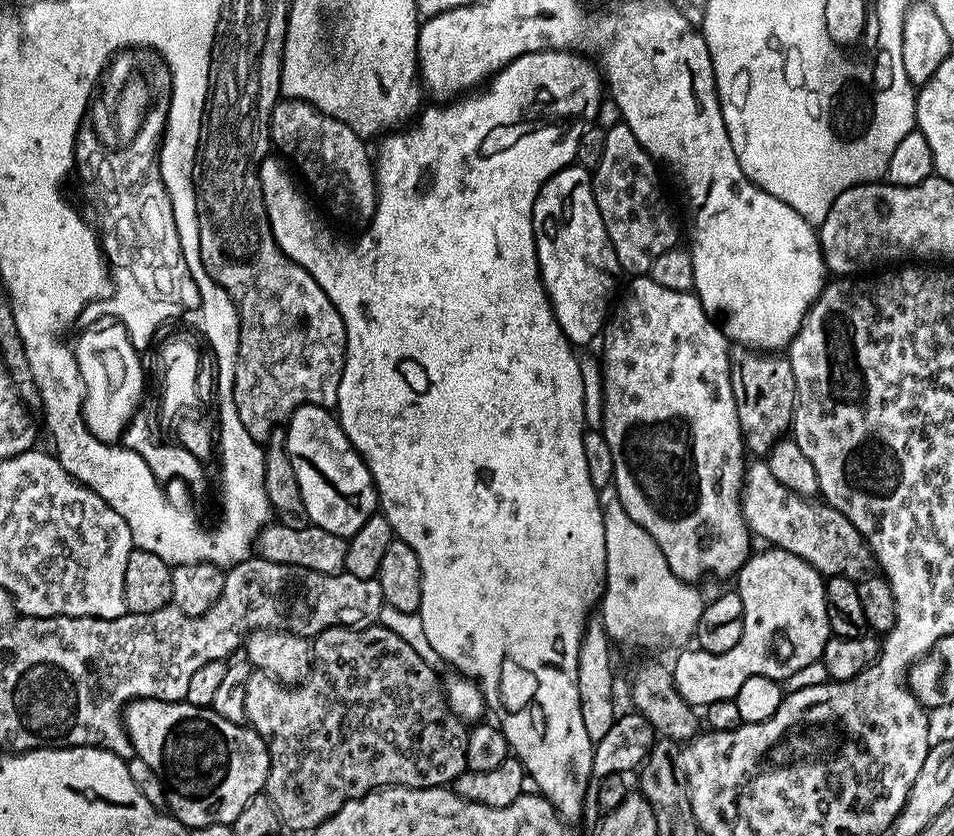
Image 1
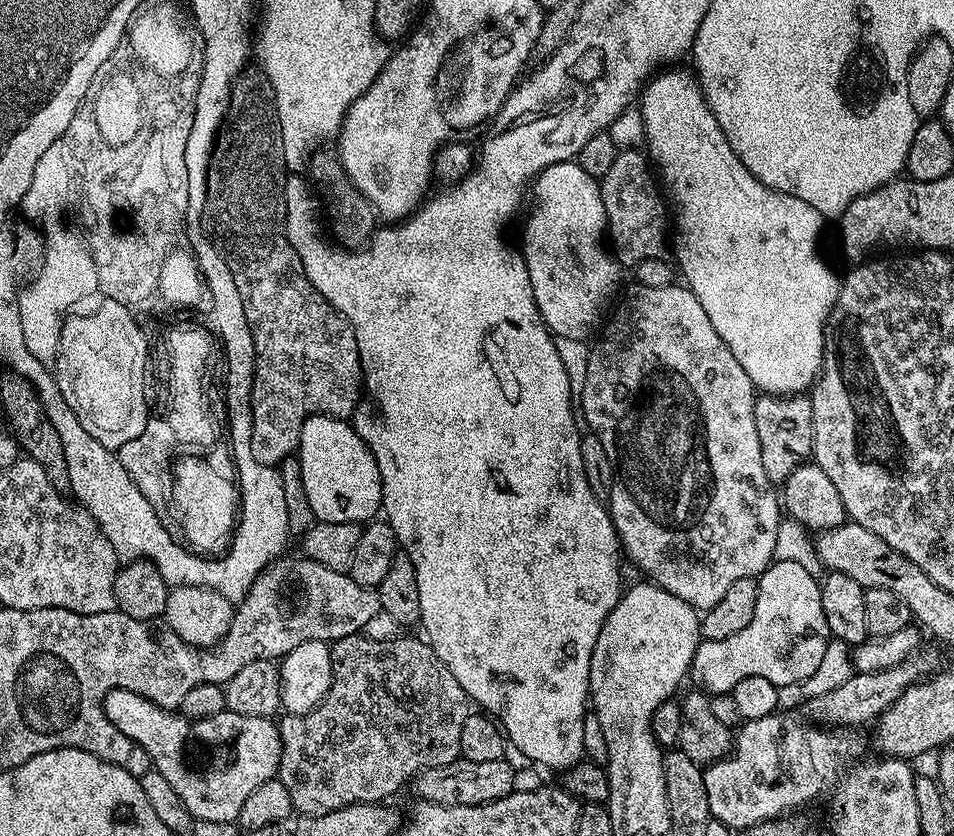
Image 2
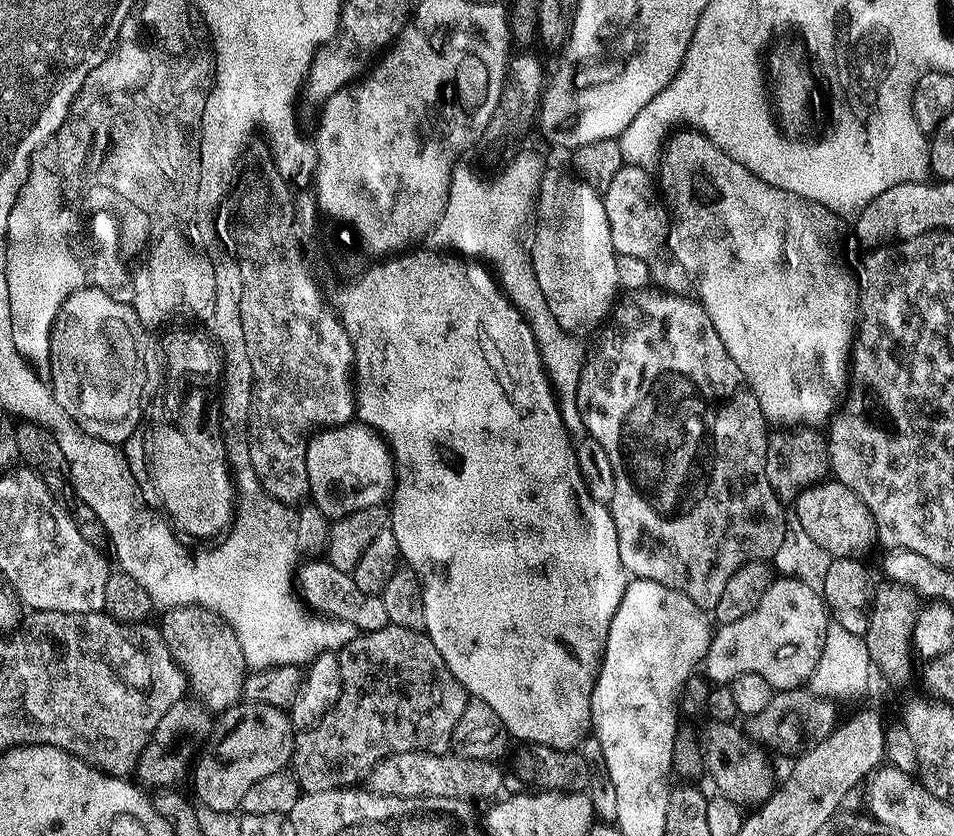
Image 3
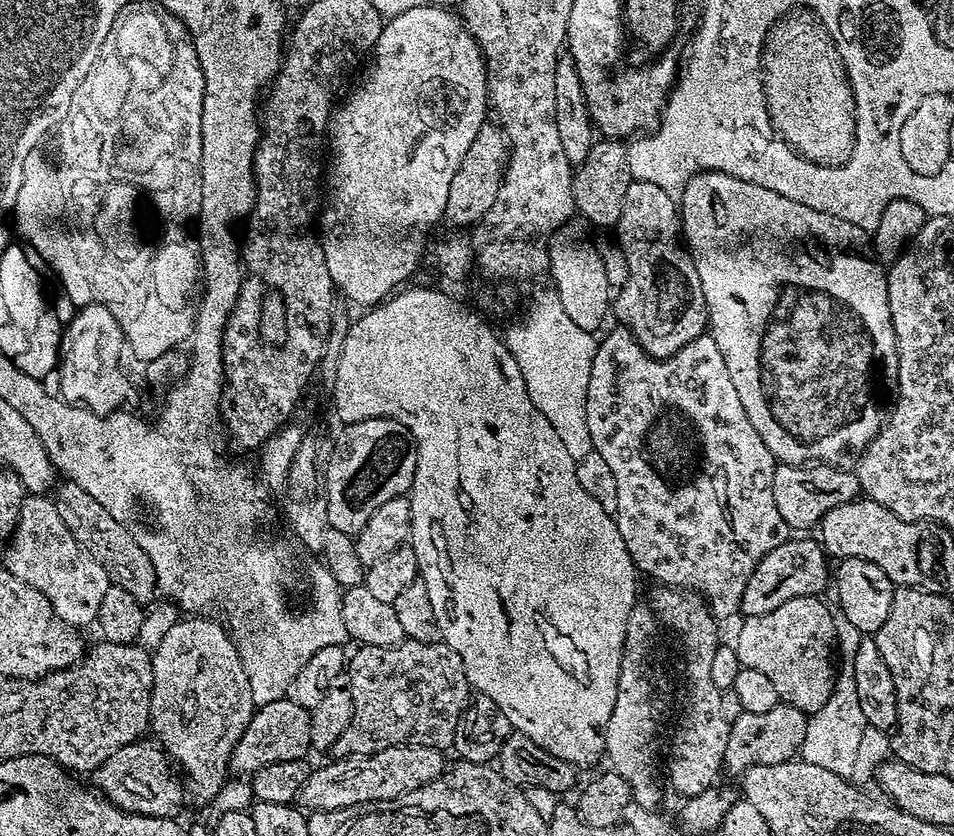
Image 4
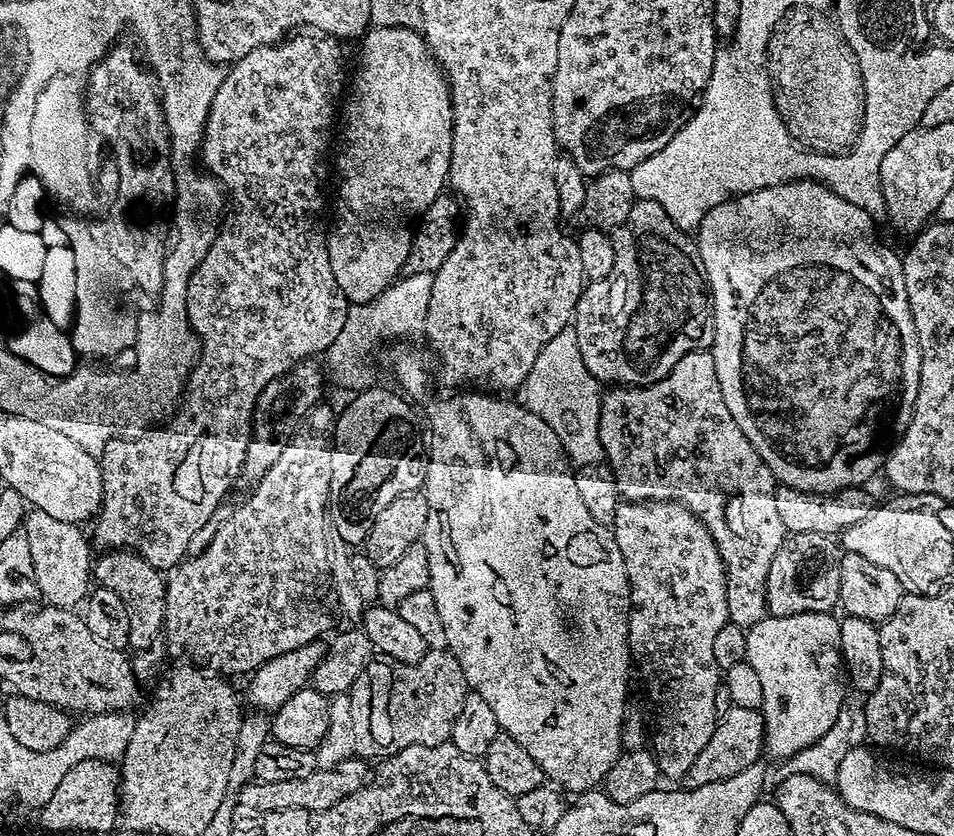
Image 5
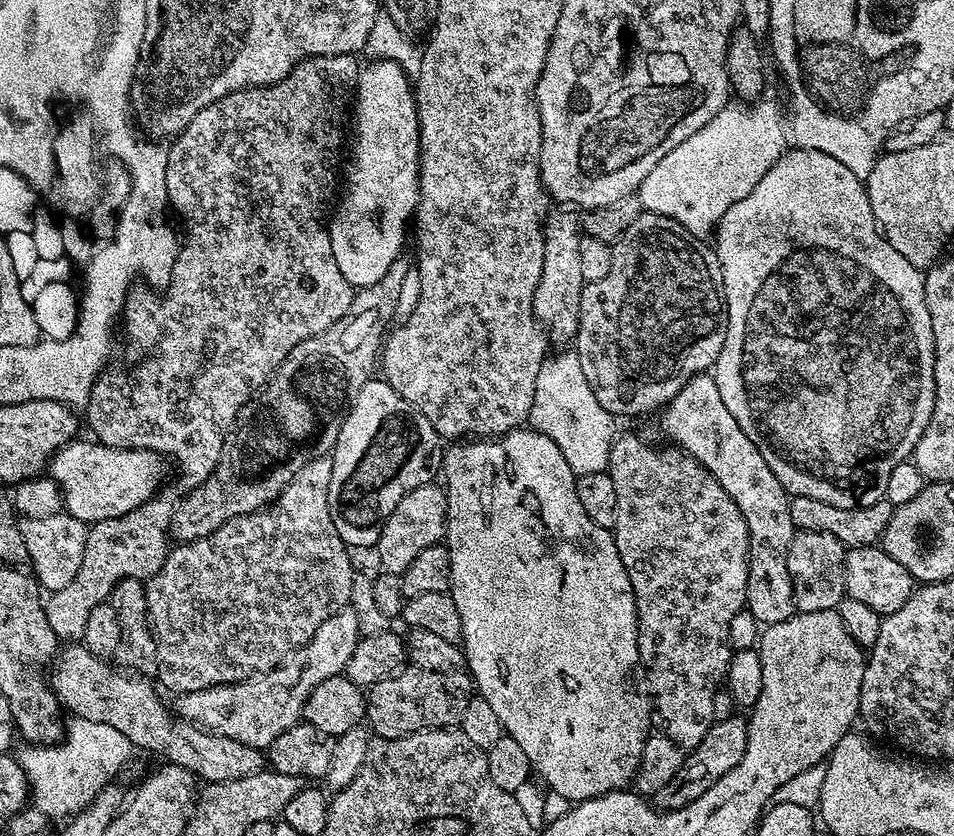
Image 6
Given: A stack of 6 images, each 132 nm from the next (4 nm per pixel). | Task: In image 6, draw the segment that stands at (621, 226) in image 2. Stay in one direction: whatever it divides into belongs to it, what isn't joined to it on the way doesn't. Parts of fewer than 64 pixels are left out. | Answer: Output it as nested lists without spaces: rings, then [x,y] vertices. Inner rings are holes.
[[[641,212],[640,217],[623,234],[623,238],[616,241],[612,250],[610,262],[610,274],[593,284],[585,284],[582,290],[582,302],[580,303],[580,321],[578,322],[578,334],[574,341],[574,355],[578,362],[582,362],[582,374],[586,374],[586,382],[590,390],[594,390],[594,398],[602,402],[607,412],[613,417],[640,416],[643,412],[655,413],[663,409],[669,400],[672,400],[690,382],[690,378],[707,373],[713,367],[718,354],[724,345],[726,330],[728,329],[728,313],[724,302],[724,283],[722,282],[722,270],[716,257],[715,247],[708,240],[699,240],[686,226],[674,222],[665,216],[659,216],[653,212]]]

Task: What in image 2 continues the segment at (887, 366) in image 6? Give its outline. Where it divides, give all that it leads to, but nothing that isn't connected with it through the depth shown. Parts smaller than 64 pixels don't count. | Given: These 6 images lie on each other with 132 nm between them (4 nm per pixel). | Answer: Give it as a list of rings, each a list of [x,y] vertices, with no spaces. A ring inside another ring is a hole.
[[[660,70],[649,79],[648,83],[643,85],[642,91],[638,96],[638,107],[640,117],[644,123],[643,143],[646,147],[647,155],[654,165],[655,171],[662,177],[663,187],[668,187],[667,195],[672,195],[671,203],[674,205],[674,256],[676,252],[675,263],[678,265],[678,272],[684,275],[683,283],[692,289],[692,293],[702,302],[702,310],[710,317],[710,322],[714,330],[718,330],[718,338],[730,346],[730,354],[738,358],[738,363],[742,365],[742,370],[750,374],[750,382],[761,393],[770,396],[794,396],[804,394],[816,383],[816,378],[820,374],[820,367],[824,361],[824,325],[828,323],[828,315],[832,312],[834,302],[840,293],[842,283],[841,277],[836,277],[836,272],[830,265],[824,261],[824,256],[820,253],[820,235],[824,232],[825,217],[814,210],[814,206],[802,202],[802,198],[794,198],[790,194],[782,194],[778,190],[770,190],[730,150],[730,142],[726,142],[726,134],[722,134],[722,126],[718,126],[718,118],[708,108],[706,98],[700,89],[700,81],[696,79],[691,71],[672,72],[676,70]]]

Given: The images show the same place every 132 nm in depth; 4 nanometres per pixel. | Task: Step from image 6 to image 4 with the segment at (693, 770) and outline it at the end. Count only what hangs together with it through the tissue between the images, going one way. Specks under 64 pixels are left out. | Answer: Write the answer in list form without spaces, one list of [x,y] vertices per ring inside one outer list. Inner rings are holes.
[[[775,704],[770,710],[760,714],[742,713],[737,720],[731,721],[726,738],[725,769],[742,774],[755,764],[777,764],[793,759],[806,738],[808,716],[793,704]]]

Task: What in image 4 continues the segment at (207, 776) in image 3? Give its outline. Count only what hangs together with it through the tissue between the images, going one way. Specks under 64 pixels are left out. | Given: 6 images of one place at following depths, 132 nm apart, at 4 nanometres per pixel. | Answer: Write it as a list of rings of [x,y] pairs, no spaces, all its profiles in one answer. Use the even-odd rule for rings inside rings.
[[[281,698],[281,700],[272,700],[269,699],[267,702],[269,704],[264,704],[255,709],[252,713],[252,717],[250,718],[248,725],[244,727],[244,733],[242,734],[242,738],[238,743],[234,746],[234,750],[232,751],[232,759],[230,761],[230,768],[233,773],[236,772],[245,772],[245,774],[251,774],[253,772],[257,772],[264,764],[269,764],[270,762],[276,762],[278,760],[302,760],[305,759],[309,754],[307,752],[310,752],[310,749],[312,748],[312,714],[309,709],[306,709],[303,707],[303,705],[299,704],[298,702],[294,700],[290,700],[287,698]]]

